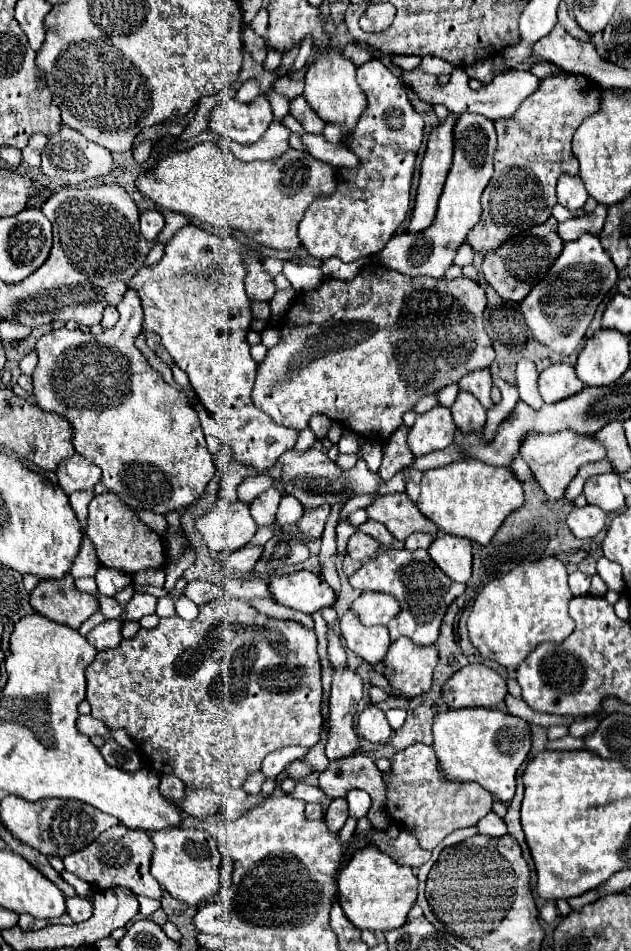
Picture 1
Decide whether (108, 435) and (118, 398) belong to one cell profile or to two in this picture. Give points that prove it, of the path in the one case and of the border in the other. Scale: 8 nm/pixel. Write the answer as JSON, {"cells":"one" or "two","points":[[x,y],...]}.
{"cells":"one","points":[[109,439],[128,404]]}

